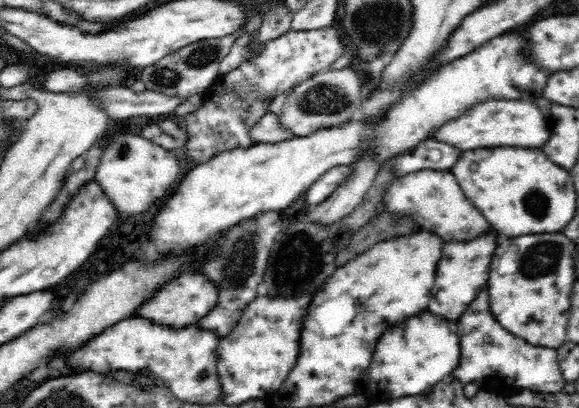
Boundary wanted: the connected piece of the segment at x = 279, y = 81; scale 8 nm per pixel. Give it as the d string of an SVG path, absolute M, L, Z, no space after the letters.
M323 26L315 30L290 29L283 35L262 42L255 57L241 62L226 74L221 74L202 95L200 106L182 116L185 122L185 156L196 166L209 162L213 156L231 150L247 150L257 146L253 141L253 126L267 114L269 105L279 94L293 92L297 85L331 68L331 64L346 53L346 45L336 27Z

